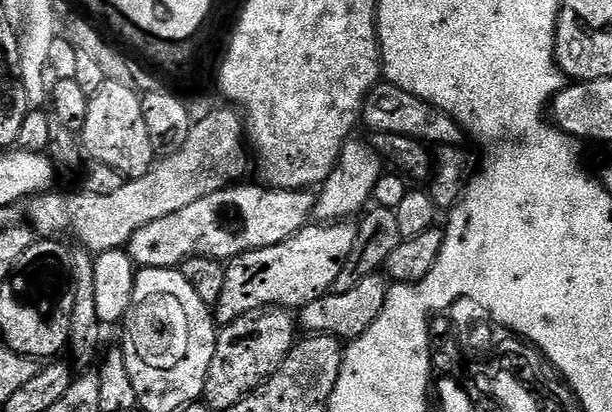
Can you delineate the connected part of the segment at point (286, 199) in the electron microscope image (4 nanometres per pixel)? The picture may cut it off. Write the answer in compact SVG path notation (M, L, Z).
M235 184L226 187L225 190L212 192L208 196L200 196L200 200L188 204L188 208L180 208L178 212L172 212L160 220L152 220L150 224L144 224L144 228L138 229L136 236L132 236L128 244L128 253L135 267L178 268L183 265L181 262L194 257L198 257L199 260L208 258L229 260L249 250L280 244L296 232L300 232L311 221L316 198L309 189L279 190L269 184L242 185L246 184Z

